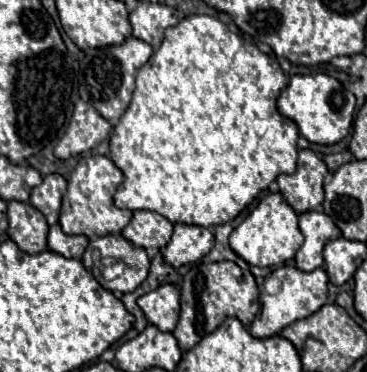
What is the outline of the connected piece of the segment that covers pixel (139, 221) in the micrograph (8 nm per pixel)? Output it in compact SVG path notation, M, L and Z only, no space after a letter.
M134 212L130 224L122 230L122 236L138 248L164 248L172 236L172 224L156 212Z

